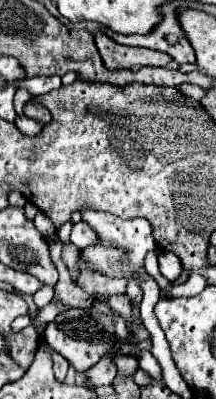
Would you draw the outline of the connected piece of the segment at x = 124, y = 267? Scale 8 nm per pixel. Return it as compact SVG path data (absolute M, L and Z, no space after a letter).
M85 209L85 223L97 233L97 243L89 245L81 251L83 261L87 265L91 265L93 271L97 271L109 279L127 279L125 297L129 297L129 301L133 305L133 315L127 325L131 331L143 327L143 321L139 315L139 303L143 297L143 289L141 289L139 279L135 277L135 271L143 269L145 255L155 249L151 223L147 219L121 219L111 213L103 213L103 211L95 211L95 209Z

